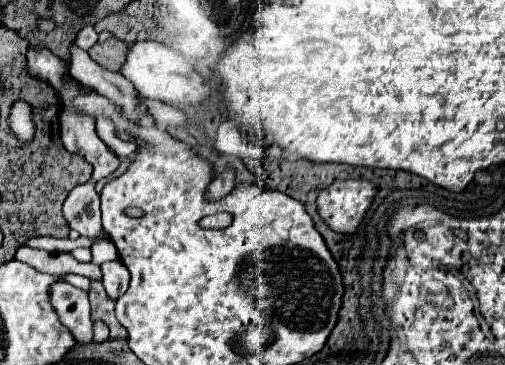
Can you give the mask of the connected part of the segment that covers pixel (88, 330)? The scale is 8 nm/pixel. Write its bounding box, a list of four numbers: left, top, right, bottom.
[51,282,93,344]

